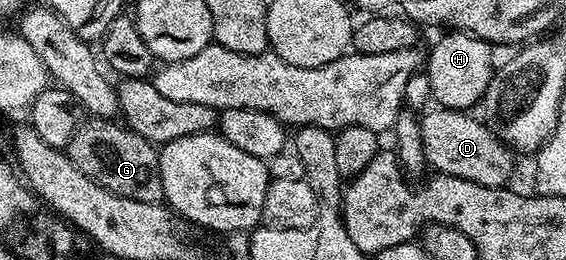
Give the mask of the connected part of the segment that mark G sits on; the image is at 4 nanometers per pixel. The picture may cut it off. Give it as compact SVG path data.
M95 117L81 122L66 150L70 161L74 161L74 165L78 165L82 173L86 173L86 177L98 181L98 185L102 185L110 193L147 203L157 202L164 194L157 148L149 139L144 139L137 131L119 122Z

